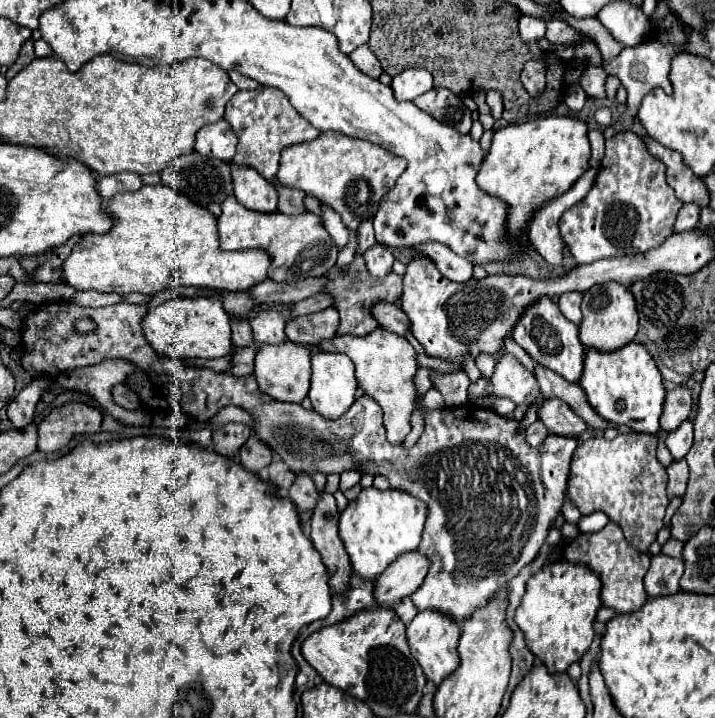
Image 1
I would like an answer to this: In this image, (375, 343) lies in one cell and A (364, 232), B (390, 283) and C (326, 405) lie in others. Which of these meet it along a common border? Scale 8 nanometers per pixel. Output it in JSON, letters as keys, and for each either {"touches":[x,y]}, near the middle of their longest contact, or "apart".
{"A":"apart","B":{"touches":[358,336]},"C":{"touches":[354,368]}}

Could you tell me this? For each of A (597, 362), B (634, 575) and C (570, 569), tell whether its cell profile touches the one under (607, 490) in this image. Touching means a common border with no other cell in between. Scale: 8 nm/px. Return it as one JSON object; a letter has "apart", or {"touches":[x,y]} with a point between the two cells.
{"A":{"touches":[640,432]},"B":{"touches":[625,538]},"C":"apart"}

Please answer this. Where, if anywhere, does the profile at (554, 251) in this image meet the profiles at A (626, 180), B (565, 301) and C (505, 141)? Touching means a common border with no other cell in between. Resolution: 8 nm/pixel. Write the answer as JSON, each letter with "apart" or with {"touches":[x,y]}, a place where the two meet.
{"A":{"touches":[574,205]},"B":"apart","C":{"touches":[553,197]}}

